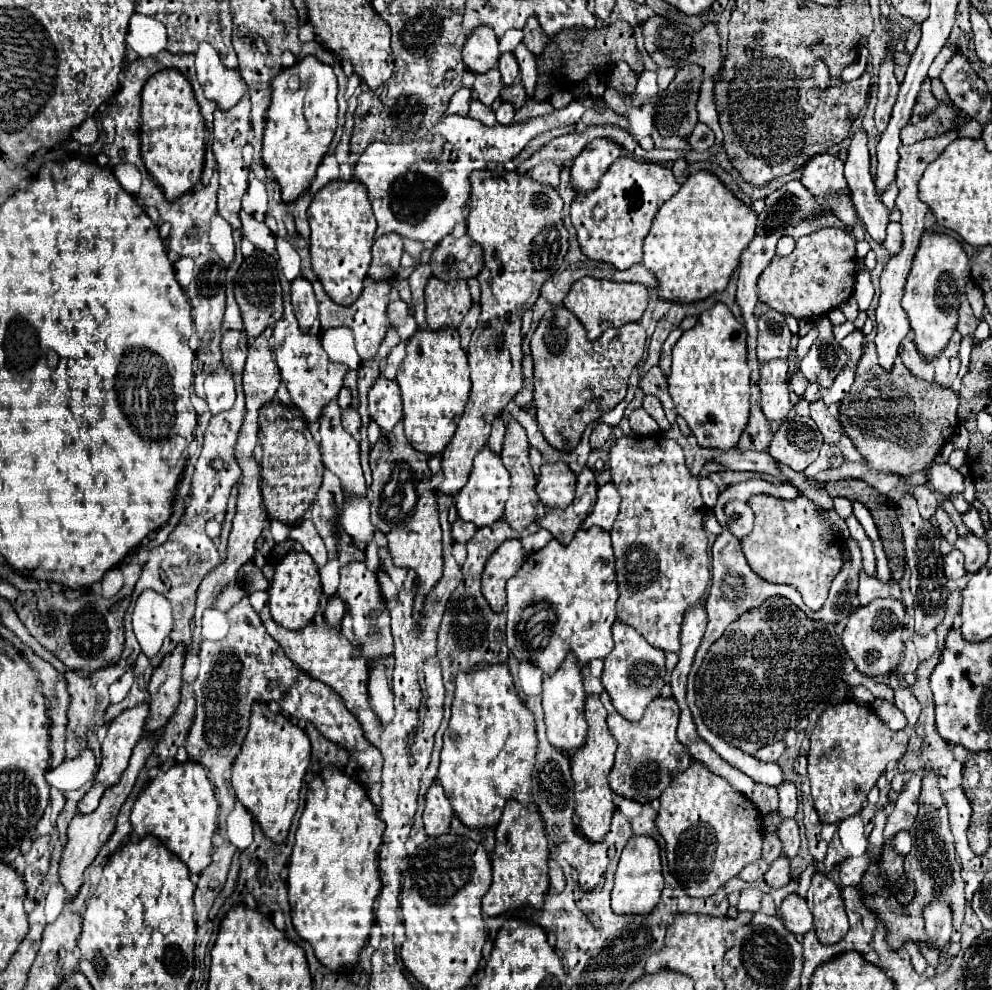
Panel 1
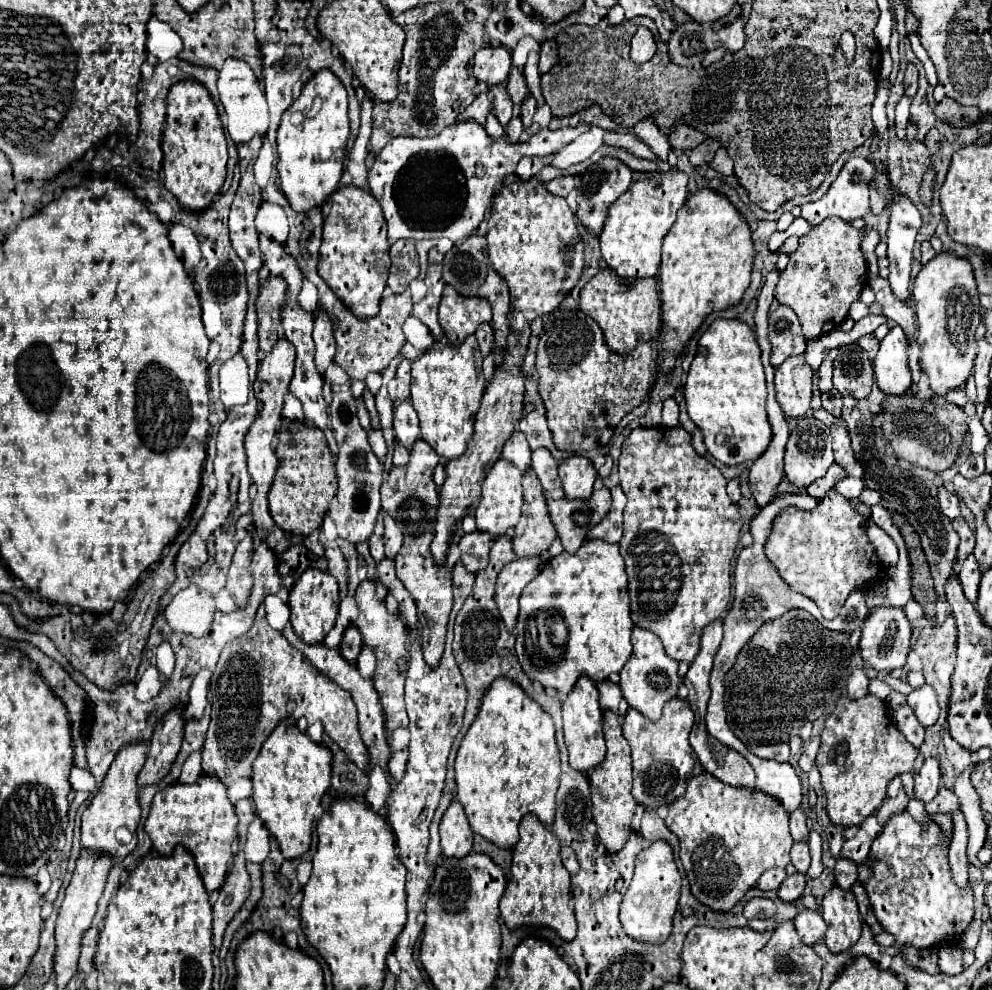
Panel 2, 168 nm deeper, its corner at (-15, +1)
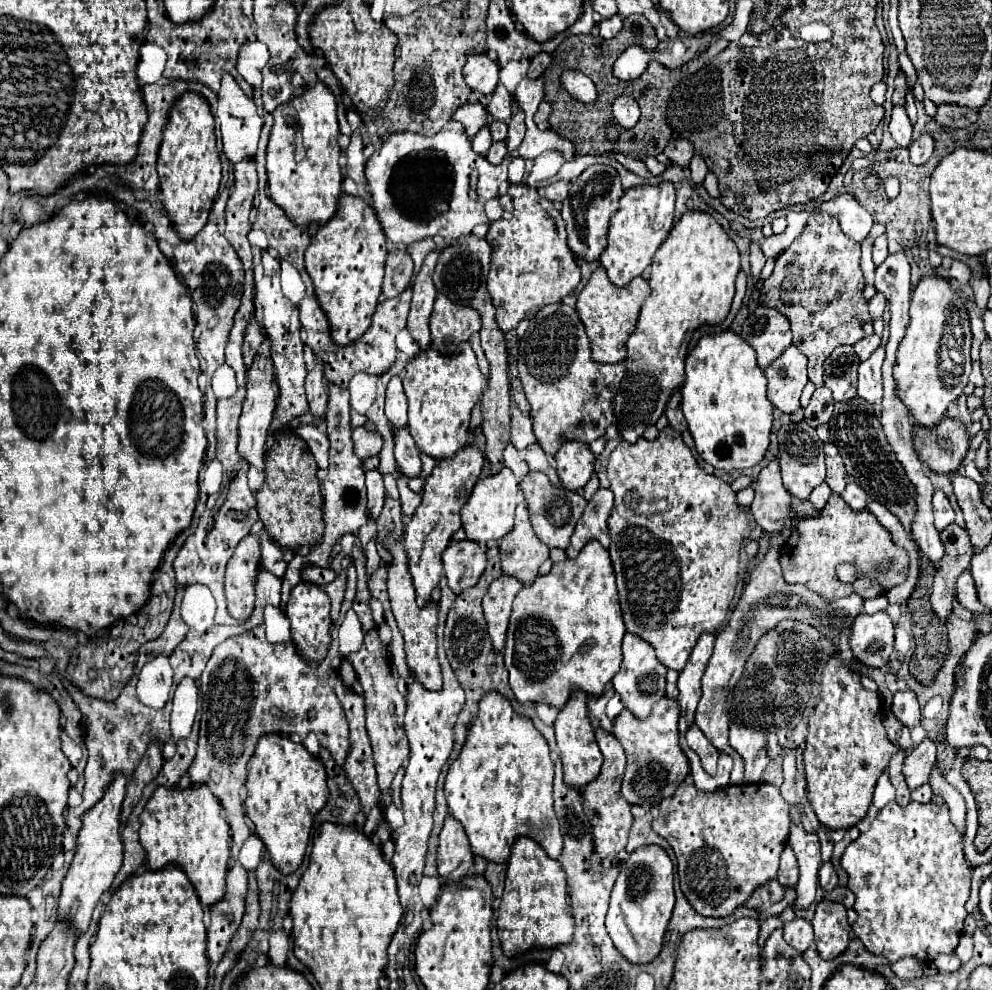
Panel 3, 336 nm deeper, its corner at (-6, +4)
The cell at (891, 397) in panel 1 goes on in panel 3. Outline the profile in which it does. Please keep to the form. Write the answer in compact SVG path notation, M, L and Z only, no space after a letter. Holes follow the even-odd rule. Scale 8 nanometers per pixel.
M943 418L933 430L915 426L915 434L915 450L933 472L953 474L961 468L969 450L969 434L957 418Z

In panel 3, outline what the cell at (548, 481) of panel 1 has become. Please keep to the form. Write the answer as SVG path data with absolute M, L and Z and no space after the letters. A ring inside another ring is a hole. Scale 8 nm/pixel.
M565 442L555 454L555 460L557 474L569 490L583 488L595 470L595 456L583 442Z

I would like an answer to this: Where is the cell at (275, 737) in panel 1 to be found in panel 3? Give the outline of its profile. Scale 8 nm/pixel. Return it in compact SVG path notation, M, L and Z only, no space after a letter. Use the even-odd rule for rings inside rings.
M281 734L263 736L253 758L247 764L247 800L245 812L255 824L255 834L265 844L273 866L285 876L293 874L305 856L313 818L327 804L327 784L323 764L301 744Z

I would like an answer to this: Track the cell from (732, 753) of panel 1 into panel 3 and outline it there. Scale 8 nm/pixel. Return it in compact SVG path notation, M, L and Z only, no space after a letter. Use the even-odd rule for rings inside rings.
M787 532L783 534L771 534L771 548L767 556L751 570L751 576L743 588L743 596L735 610L731 612L729 624L717 634L713 656L707 664L705 676L703 676L703 696L699 700L695 724L699 730L709 738L709 742L729 754L733 758L733 772L731 772L731 784L743 784L743 758L729 746L727 730L729 730L729 690L735 688L735 682L743 674L743 666L751 652L755 650L759 638L767 634L767 630L773 630L781 620L799 620L815 626L817 630L823 630L823 612L819 612L819 594L807 590L805 586L791 586L781 576L779 566L779 546L789 538Z

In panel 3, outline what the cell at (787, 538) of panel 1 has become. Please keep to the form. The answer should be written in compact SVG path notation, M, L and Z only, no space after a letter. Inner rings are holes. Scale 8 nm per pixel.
M831 494L827 506L819 512L819 516L805 518L799 522L797 530L785 542L779 562L787 584L803 584L827 600L835 600L849 594L859 594L863 600L875 598L881 592L891 590L895 584L899 586L901 582L905 582L909 572L909 556L893 544L887 528L881 526L871 512L855 512L847 506L843 498L835 494ZM881 558L895 560L895 566L891 566L891 570L885 574L875 574L871 570L871 562L877 562ZM841 562L857 564L865 572L865 576L861 576L855 584L841 584L835 576L835 568Z

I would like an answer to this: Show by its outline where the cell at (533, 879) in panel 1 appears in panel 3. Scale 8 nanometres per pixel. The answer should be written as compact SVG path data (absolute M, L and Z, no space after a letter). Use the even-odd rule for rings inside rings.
M517 838L507 864L505 892L497 920L503 954L507 958L515 958L531 948L543 950L571 944L573 928L575 920L567 896L565 870L559 866L559 862L551 860L537 842L533 842L531 838Z

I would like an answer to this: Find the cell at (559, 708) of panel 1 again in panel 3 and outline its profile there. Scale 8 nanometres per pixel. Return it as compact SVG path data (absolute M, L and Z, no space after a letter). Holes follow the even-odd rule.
M583 692L571 694L569 702L559 710L557 722L555 722L555 734L557 734L557 746L563 760L563 780L567 786L573 788L585 788L591 780L595 780L601 772L601 750L595 740L593 726L587 716L587 696Z

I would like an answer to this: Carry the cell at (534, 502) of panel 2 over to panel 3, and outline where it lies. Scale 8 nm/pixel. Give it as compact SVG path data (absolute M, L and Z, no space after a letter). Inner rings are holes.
M525 502L517 506L513 530L499 540L499 556L503 574L517 578L523 586L537 578L539 566L549 558L549 548L531 528Z

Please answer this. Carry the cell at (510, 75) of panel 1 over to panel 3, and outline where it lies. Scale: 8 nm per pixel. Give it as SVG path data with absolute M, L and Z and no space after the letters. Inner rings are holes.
M503 84L497 86L495 94L491 96L491 104L489 104L489 114L493 120L499 120L499 122L505 122L511 118L511 94L507 92L507 88Z

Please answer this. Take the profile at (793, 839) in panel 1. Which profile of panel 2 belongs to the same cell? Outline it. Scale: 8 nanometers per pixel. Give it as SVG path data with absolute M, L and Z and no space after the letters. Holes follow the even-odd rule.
M806 841L794 843L792 851L790 851L790 857L792 857L792 865L796 867L796 871L800 871L800 873L808 871L808 867L810 867L810 849L808 849Z

